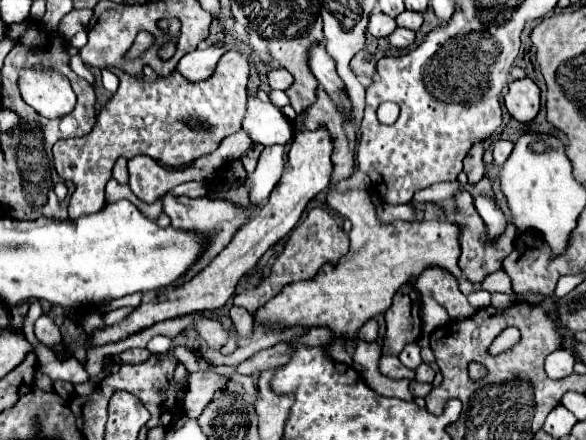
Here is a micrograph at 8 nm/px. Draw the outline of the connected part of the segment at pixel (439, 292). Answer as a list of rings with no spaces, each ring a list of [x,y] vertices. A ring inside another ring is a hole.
[[[426,268],[426,272],[416,280],[416,288],[420,294],[432,294],[432,298],[440,302],[454,320],[468,318],[476,312],[468,298],[458,290],[456,278],[440,268]]]

